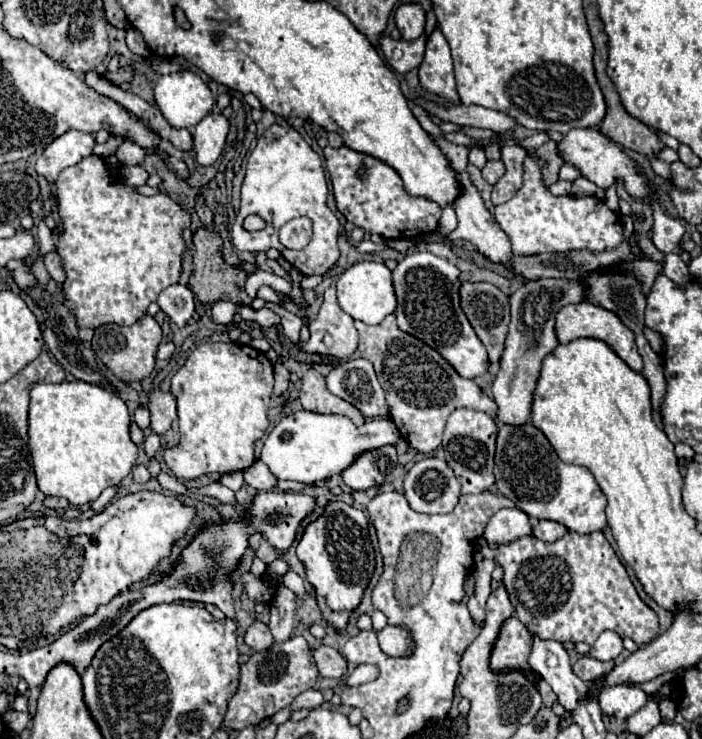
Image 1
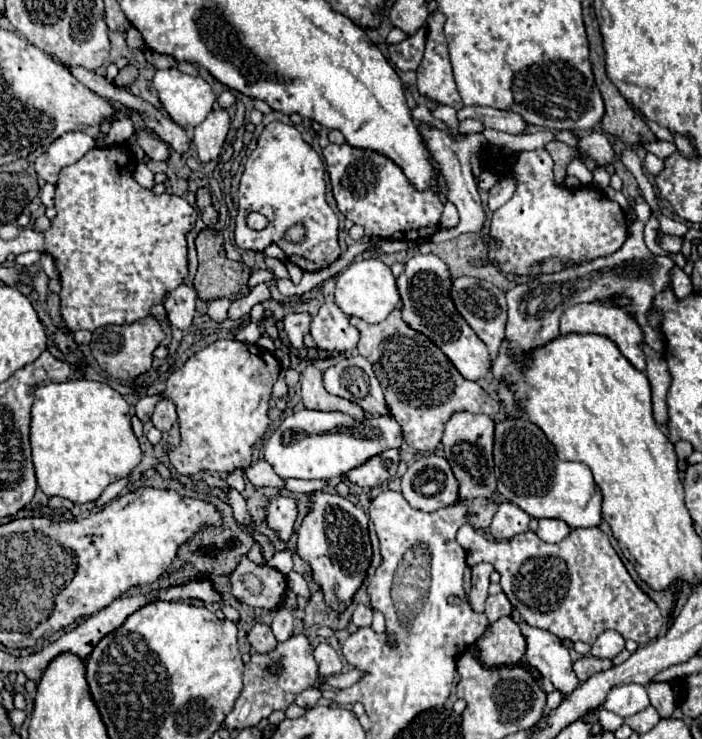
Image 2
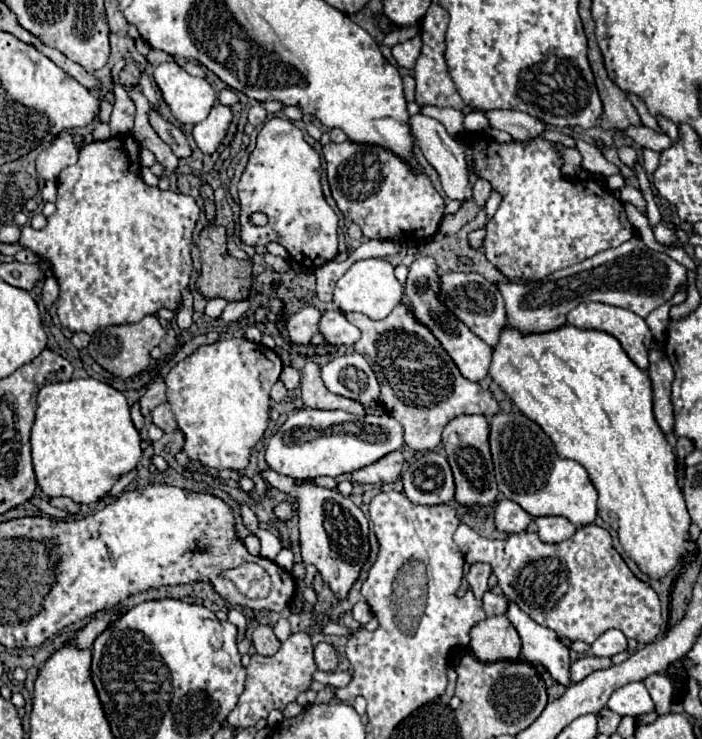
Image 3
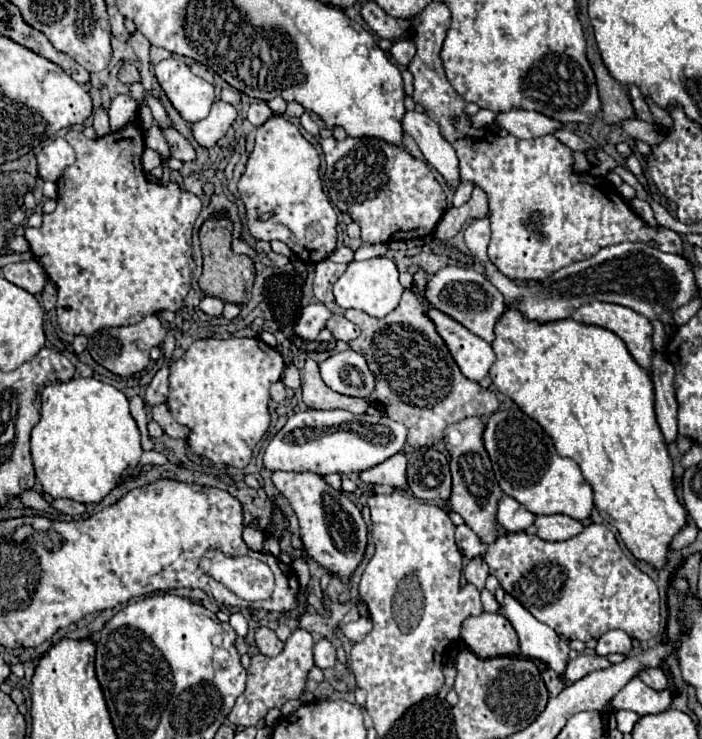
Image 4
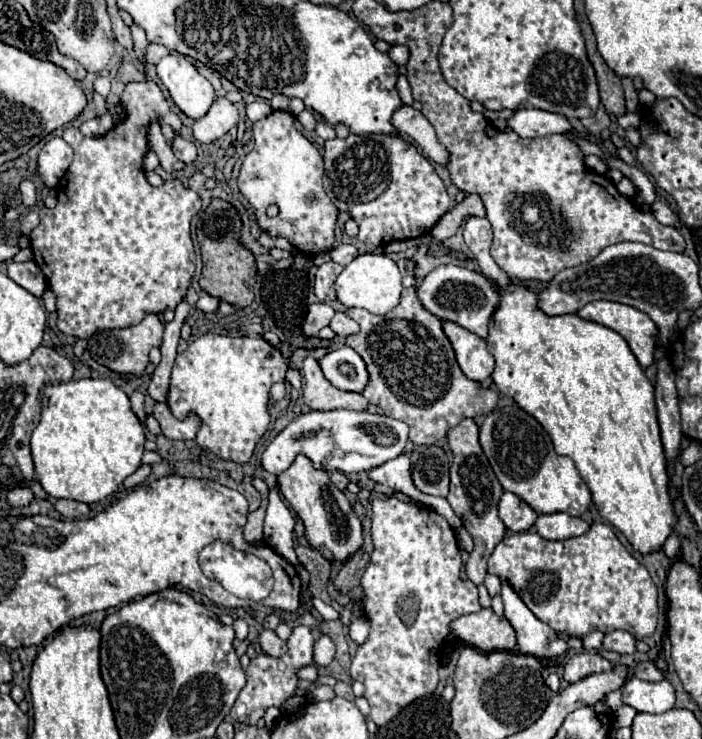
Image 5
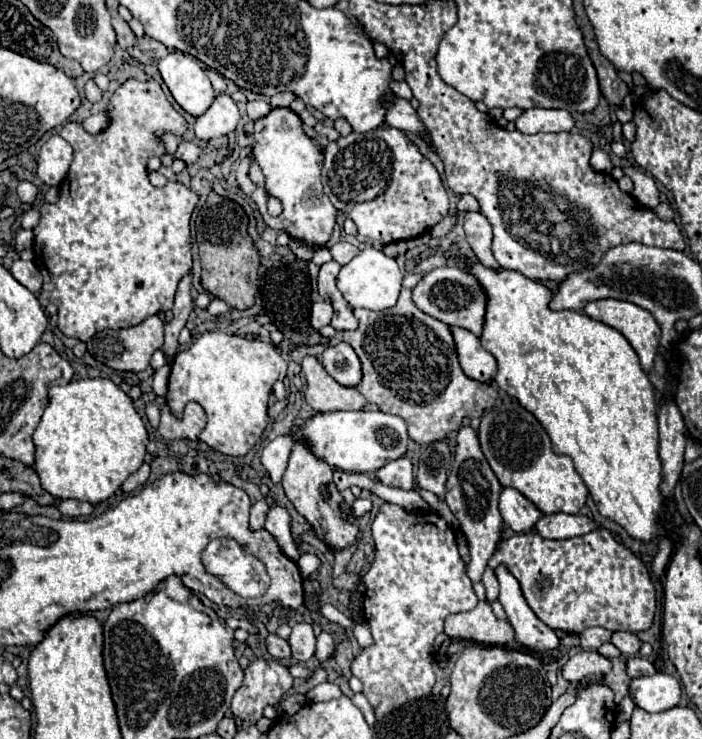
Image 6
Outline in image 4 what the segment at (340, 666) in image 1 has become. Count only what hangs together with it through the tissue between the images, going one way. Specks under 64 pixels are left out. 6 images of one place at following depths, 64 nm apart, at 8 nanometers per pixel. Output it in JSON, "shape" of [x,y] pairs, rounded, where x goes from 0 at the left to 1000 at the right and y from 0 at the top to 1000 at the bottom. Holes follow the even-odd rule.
{"shape":[[[459,863],[447,871],[447,896],[453,904],[473,904],[479,896],[479,877],[473,874],[470,866]]]}

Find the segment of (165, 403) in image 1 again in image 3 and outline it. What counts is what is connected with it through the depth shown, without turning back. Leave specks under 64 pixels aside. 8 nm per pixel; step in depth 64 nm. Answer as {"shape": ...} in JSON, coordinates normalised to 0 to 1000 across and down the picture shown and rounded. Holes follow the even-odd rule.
{"shape":[[[228,547],[225,552],[219,552],[217,555],[217,568],[234,585],[248,585],[254,579],[254,574],[248,568],[248,560],[245,560],[245,555],[242,555],[239,547]]]}

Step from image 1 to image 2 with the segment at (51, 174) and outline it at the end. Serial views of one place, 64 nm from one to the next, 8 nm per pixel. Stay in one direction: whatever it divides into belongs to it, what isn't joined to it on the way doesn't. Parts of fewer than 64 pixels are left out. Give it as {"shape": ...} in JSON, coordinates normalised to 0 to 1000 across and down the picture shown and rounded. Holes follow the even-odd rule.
{"shape":[[[94,179],[85,187],[80,187],[71,200],[54,211],[51,217],[51,233],[57,241],[63,241],[66,246],[77,249],[83,241],[83,233],[91,225],[108,222],[131,198],[134,198],[134,187],[128,181],[120,179]]]}

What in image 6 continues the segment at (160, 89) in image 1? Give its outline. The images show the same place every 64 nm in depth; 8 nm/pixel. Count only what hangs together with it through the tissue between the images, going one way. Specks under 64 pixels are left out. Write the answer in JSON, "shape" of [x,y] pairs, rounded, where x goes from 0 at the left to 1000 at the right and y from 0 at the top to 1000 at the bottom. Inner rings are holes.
{"shape":[[[248,68],[228,81],[225,95],[248,135],[268,154],[288,157],[305,138],[305,119],[276,76]]]}

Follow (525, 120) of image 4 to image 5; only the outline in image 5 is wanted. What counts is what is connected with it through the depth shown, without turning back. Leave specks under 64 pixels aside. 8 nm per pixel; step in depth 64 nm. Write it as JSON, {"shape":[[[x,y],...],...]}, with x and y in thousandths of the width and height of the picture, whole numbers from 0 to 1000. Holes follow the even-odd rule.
{"shape":[[[738,149],[726,162],[724,171],[744,187],[764,187],[781,181],[812,179],[812,162],[806,157],[775,152],[775,149]]]}

